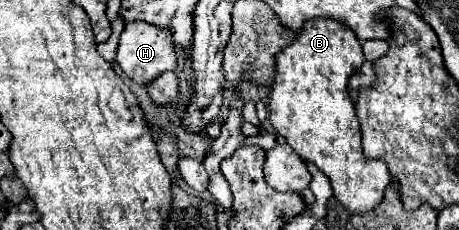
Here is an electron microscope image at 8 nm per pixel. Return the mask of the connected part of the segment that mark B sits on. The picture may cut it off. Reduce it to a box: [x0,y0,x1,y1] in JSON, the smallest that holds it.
[269,17,389,213]

